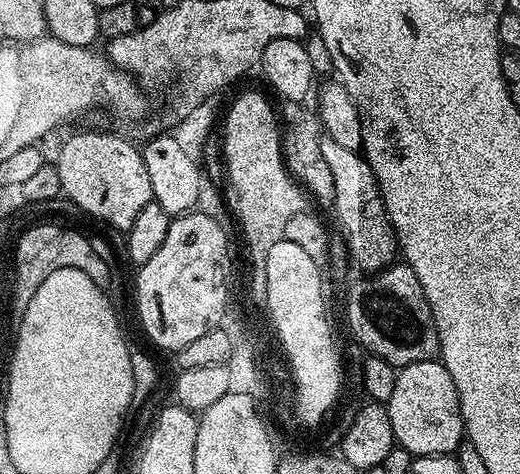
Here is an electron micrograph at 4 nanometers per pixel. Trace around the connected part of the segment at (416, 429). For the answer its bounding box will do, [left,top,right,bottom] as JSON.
[387,361,463,457]

